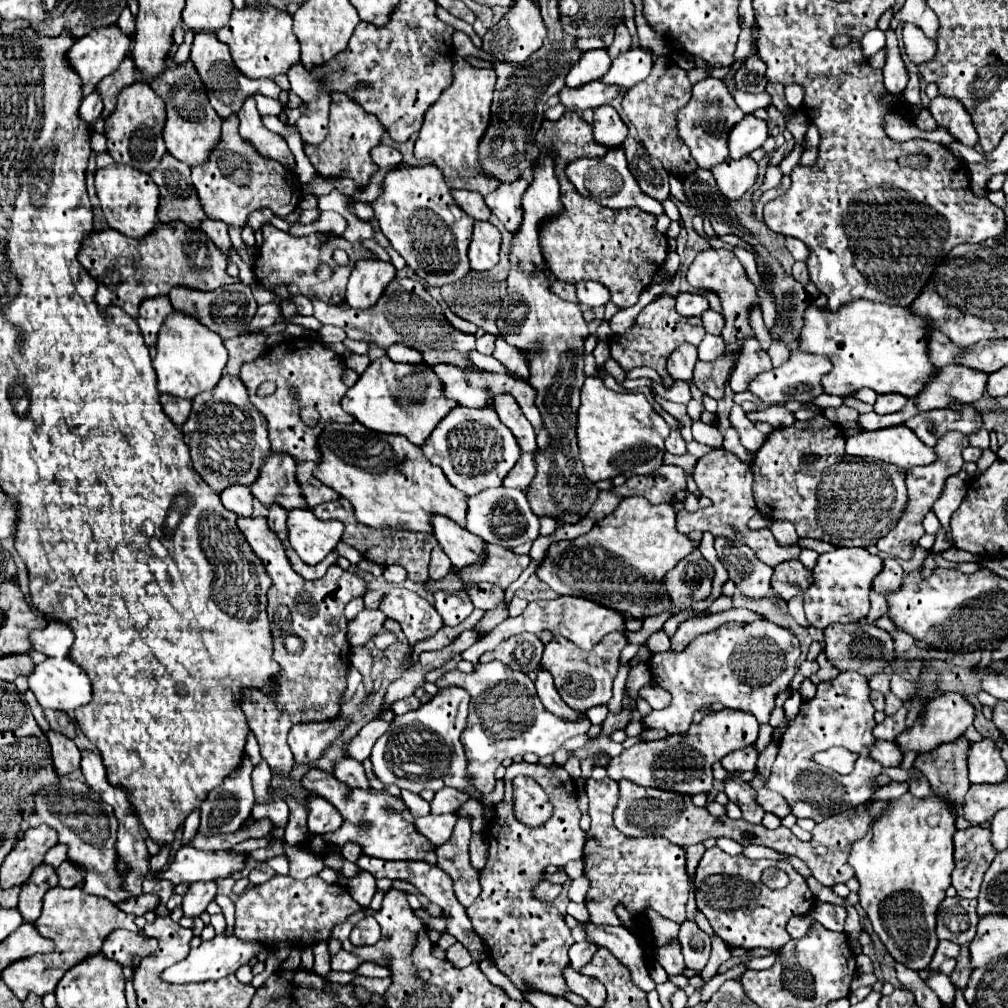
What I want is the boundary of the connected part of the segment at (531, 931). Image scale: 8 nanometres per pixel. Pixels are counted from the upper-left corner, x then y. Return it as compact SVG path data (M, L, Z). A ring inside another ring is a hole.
M513 763L505 773L505 795L497 805L495 819L489 821L485 837L489 843L489 859L481 869L481 895L475 905L467 909L467 915L487 943L487 955L495 967L507 975L521 991L541 991L553 997L565 997L569 991L563 971L567 969L567 951L575 943L563 915L553 905L543 905L531 897L531 885L541 881L547 865L563 867L565 863L581 857L583 831L579 827L579 807L575 781L567 775L563 765L531 765ZM515 775L527 775L535 779L553 803L553 815L543 827L523 827L513 813L513 779Z

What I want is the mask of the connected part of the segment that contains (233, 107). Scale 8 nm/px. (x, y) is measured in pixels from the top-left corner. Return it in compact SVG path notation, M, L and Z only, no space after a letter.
M199 31L195 33L195 41L193 41L193 49L191 49L191 61L193 65L199 69L201 81L207 89L209 101L213 105L213 109L217 111L217 115L221 119L229 117L231 113L239 111L239 105L243 105L243 101L255 93L263 93L267 97L279 97L281 89L271 81L271 79L261 79L261 81L253 81L249 77L245 77L233 63L231 53L229 53L229 45L221 43L215 35L215 31Z

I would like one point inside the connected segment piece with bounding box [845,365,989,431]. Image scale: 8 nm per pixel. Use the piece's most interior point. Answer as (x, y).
(960, 382)

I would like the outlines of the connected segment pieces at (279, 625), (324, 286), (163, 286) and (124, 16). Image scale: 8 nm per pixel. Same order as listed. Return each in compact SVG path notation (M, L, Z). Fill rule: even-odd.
M239 517L237 527L271 577L267 613L273 633L273 659L281 667L273 679L279 687L277 693L269 695L257 689L247 689L247 693L243 693L241 709L247 717L249 729L259 741L261 757L275 773L287 773L293 767L293 755L287 745L287 731L291 725L301 721L327 721L335 719L339 713L341 697L347 689L345 675L351 651L345 637L347 619L343 609L351 599L365 595L365 581L351 571L343 571L339 565L331 565L325 577L307 581L293 571L281 541L273 537L265 517Z
M265 223L261 233L263 233L263 245L261 245L261 251L259 251L259 257L255 261L253 271L255 271L257 281L281 299L289 299L295 293L303 293L307 297L317 295L321 301L325 301L329 305L341 305L353 263L357 259L363 259L363 257L375 257L369 249L365 249L359 243L349 243L345 239L333 239L329 235L323 235L323 233L313 233L309 237L295 237L287 231L273 227L271 223ZM335 249L343 249L349 255L349 265L335 263L335 259L333 259ZM321 261L331 265L331 269L335 273L331 281L319 281L315 277L315 267Z
M171 221L157 225L141 239L131 239L111 227L105 227L103 231L91 231L85 237L77 257L99 285L95 295L97 303L101 307L119 305L135 319L139 303L145 297L167 295L175 285L211 291L221 285L235 283L237 279L225 273L227 257L223 255L225 253L213 241L209 241L201 229L193 229L183 221Z
M125 9L125 11L121 13L121 17L119 17L117 25L119 25L119 29L121 29L123 33L127 33L127 35L133 35L133 31L135 31L135 23L133 23L133 17L131 17L129 9Z

